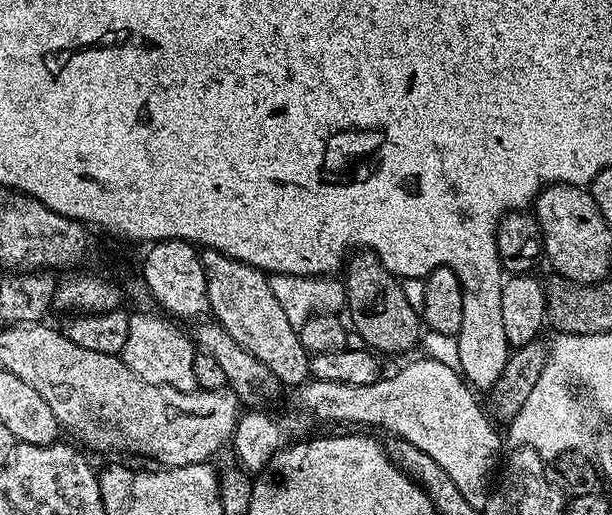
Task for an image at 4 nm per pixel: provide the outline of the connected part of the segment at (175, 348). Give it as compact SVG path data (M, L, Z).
M134 312L128 322L128 339L124 341L124 350L120 353L122 361L132 370L132 374L140 374L144 382L156 382L164 386L172 386L176 390L193 392L198 388L194 357L196 344L177 328L173 319L165 315L153 316L150 312Z

